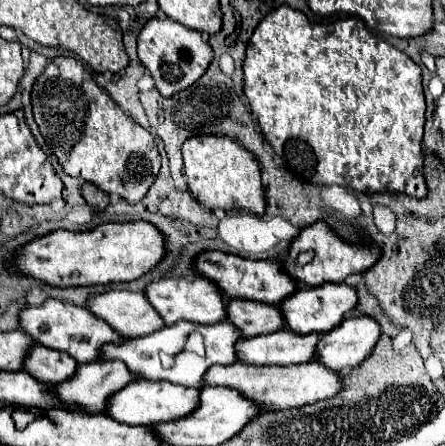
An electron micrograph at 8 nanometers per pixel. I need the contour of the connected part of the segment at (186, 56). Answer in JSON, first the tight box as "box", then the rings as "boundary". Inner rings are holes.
{"box":[137,17,213,97],"boundary":[[[153,17],[141,29],[137,39],[137,55],[143,67],[153,75],[155,87],[163,97],[171,97],[187,87],[191,87],[209,67],[213,59],[213,49],[203,41],[199,31],[187,29],[169,17]]]}

